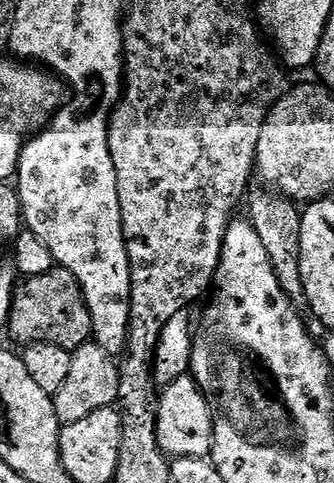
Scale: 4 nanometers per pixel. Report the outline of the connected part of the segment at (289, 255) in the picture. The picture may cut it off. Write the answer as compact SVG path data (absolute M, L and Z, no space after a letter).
M253 188L247 194L247 220L252 222L252 226L258 232L258 239L262 242L262 247L265 247L266 253L270 255L271 266L274 267L274 273L282 286L282 291L286 292L292 305L297 309L305 308L307 301L301 275L301 210L297 202L281 197L279 193L269 191L267 188L259 188Z

